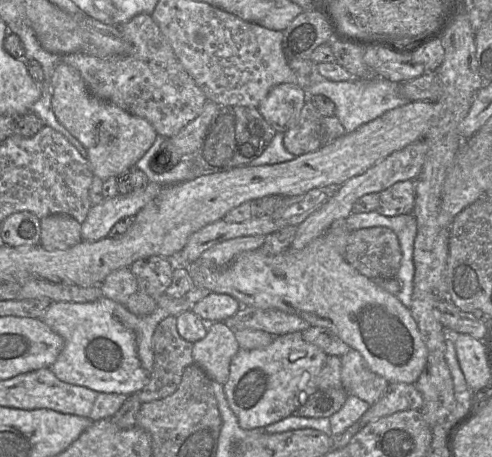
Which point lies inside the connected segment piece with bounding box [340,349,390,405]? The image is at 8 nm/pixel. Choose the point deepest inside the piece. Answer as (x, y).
(357, 379)

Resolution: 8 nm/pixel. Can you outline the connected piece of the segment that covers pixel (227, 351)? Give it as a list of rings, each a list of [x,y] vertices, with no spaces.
[[[224,322],[208,323],[207,335],[193,343],[192,356],[213,380],[224,385],[233,357],[240,350],[234,331]]]

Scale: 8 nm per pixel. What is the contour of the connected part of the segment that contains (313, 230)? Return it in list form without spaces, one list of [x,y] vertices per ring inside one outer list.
[[[422,138],[391,153],[363,174],[349,179],[337,189],[334,196],[325,205],[297,227],[296,235],[290,247],[295,250],[303,249],[316,238],[322,236],[334,221],[346,219],[352,213],[353,204],[363,195],[380,193],[400,181],[415,180],[422,169],[427,151],[428,145]]]

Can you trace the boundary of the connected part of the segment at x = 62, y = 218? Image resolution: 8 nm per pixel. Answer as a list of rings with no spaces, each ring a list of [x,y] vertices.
[[[48,215],[40,224],[40,245],[47,250],[65,250],[83,240],[82,225],[70,215]]]

